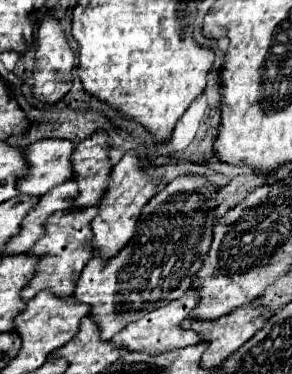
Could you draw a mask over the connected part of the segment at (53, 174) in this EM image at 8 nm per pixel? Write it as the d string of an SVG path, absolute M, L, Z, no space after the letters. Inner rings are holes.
M41 139L25 149L29 173L19 179L19 193L43 195L49 189L69 181L73 177L73 155L75 143L69 139Z

